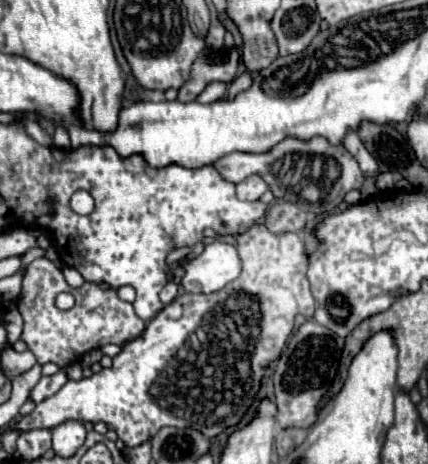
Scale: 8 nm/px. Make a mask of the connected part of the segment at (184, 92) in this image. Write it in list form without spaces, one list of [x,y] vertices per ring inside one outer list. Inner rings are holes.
[[[205,48],[201,52],[201,56],[195,60],[193,64],[193,72],[191,72],[191,80],[179,90],[179,102],[193,102],[201,90],[213,82],[231,82],[237,72],[239,72],[239,64],[241,64],[241,54],[239,50],[233,48]]]

